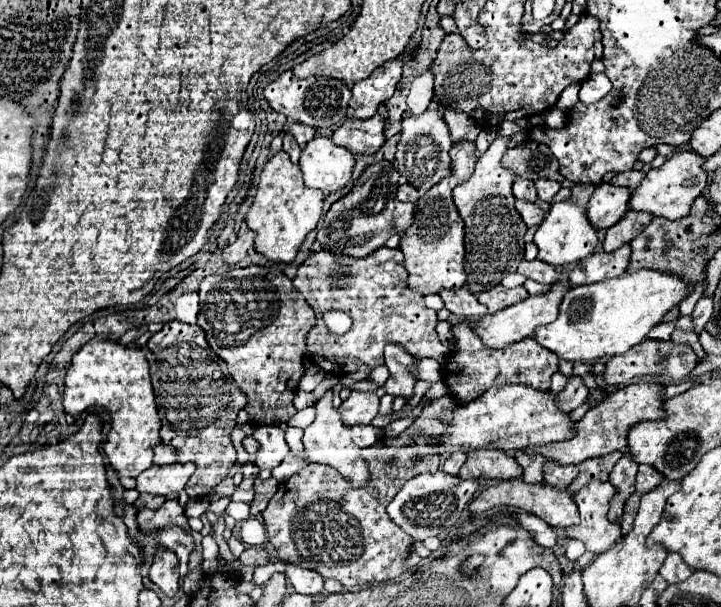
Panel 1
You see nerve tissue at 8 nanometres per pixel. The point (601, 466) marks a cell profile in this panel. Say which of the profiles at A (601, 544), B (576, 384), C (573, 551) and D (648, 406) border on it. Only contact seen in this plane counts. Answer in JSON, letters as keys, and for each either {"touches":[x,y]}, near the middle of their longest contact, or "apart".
{"A":{"touches":[588,483]},"B":"apart","C":"apart","D":{"touches":[601,456]}}

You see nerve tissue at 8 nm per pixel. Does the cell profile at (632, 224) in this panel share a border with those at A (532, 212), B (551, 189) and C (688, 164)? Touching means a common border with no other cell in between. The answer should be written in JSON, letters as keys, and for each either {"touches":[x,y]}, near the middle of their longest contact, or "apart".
{"A":"apart","B":"apart","C":{"touches":[641,211]}}

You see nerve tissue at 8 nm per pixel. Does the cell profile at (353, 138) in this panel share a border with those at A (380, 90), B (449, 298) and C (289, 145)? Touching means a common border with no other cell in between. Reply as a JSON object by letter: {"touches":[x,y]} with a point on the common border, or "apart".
{"A":{"touches":[362,119]},"B":"apart","C":"apart"}

